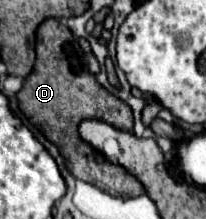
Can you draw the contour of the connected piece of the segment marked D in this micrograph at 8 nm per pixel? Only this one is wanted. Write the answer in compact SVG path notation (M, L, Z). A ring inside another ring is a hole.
M47 18L39 24L39 28L35 32L37 58L33 64L33 72L25 78L23 88L17 92L19 110L29 118L29 122L37 130L41 130L47 136L47 140L51 140L59 148L61 156L67 162L69 172L73 172L75 178L89 182L89 184L97 186L99 190L109 192L111 196L123 196L123 198L139 196L145 190L135 176L131 176L121 166L119 166L119 170L117 170L117 166L113 168L113 164L109 164L109 162L101 162L101 166L99 166L99 162L95 162L93 148L79 138L77 126L85 118L107 122L119 130L133 130L133 114L125 102L121 102L117 96L109 94L103 86L97 84L97 80L95 80L95 76L91 76L89 68L81 68L85 64L79 56L75 56L77 58L75 62L71 60L73 70L69 68L69 62L63 54L63 44L69 42L71 38L73 36L71 36L69 28L63 28L53 18ZM77 68L81 68L81 70L77 70Z

